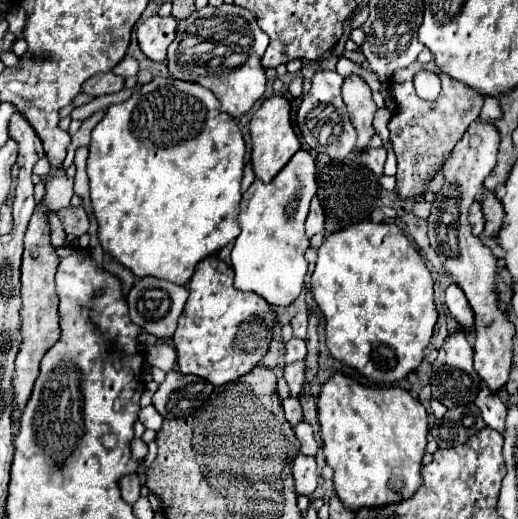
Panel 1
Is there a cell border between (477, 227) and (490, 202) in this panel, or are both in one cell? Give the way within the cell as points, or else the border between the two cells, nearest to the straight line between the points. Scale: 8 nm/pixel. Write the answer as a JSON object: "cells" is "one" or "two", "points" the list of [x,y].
{"cells":"two","points":[[480,197],[482,211],[485,219],[485,229],[483,233]]}

